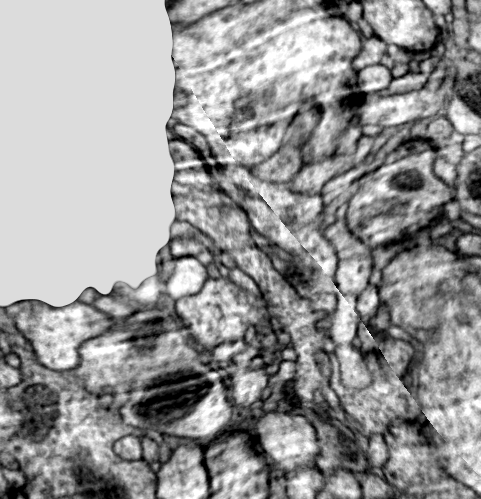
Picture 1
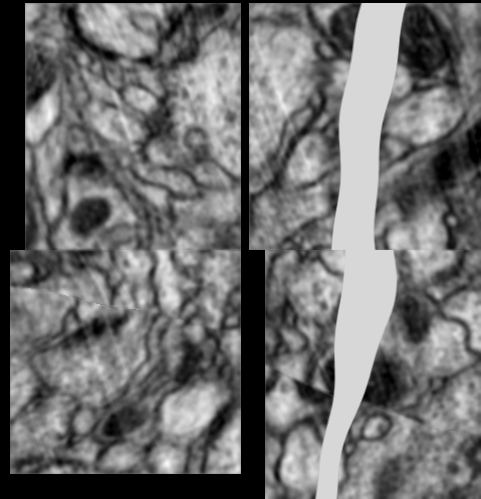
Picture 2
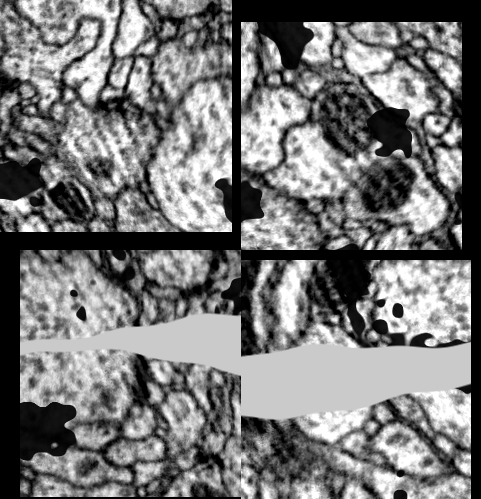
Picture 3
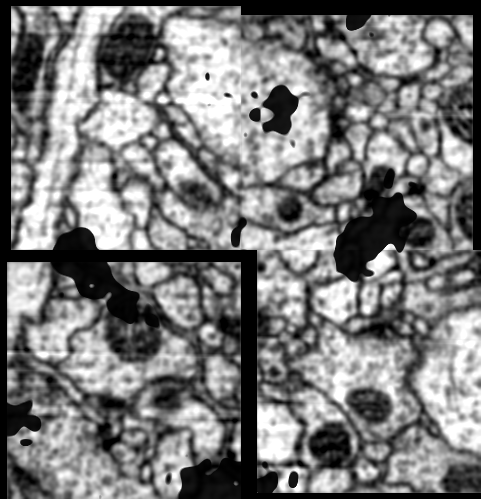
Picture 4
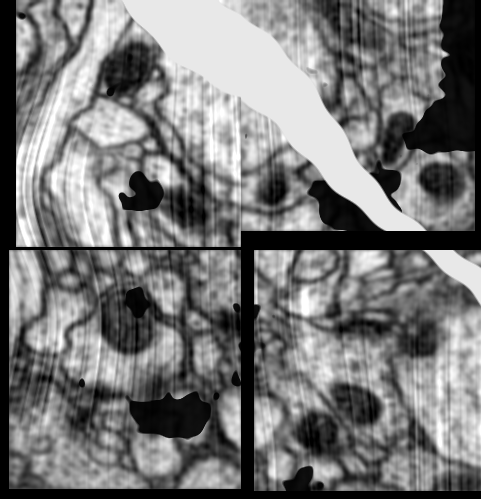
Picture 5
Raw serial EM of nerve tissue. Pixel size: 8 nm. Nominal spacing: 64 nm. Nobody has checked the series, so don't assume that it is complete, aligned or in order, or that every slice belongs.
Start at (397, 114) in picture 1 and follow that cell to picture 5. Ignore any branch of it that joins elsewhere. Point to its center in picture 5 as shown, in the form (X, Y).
(403, 113)

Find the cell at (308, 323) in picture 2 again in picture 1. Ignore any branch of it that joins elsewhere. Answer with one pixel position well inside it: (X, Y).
(227, 352)

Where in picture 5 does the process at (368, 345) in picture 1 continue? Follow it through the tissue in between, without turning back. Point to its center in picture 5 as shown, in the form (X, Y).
(348, 290)

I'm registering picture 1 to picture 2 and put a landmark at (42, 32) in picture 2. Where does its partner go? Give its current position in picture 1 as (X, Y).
(466, 56)

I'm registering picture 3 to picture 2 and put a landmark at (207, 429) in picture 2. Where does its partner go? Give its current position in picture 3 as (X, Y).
(0, 208)

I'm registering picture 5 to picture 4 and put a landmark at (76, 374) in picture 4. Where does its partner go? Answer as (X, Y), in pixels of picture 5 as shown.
(70, 365)

